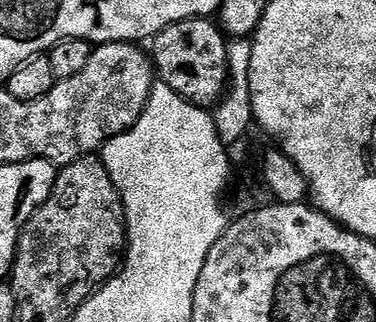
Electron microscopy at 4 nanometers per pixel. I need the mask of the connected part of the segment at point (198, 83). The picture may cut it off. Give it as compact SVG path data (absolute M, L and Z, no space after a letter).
M191 17L166 27L151 45L150 57L159 80L199 109L215 110L229 89L229 42L221 26L207 17Z

